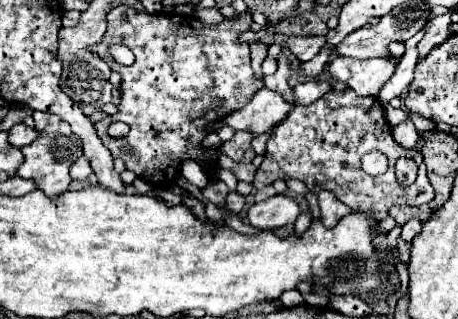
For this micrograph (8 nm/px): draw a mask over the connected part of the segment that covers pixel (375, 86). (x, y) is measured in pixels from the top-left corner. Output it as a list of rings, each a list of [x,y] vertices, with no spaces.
[[[335,57],[329,65],[333,79],[343,81],[361,97],[377,97],[381,87],[393,77],[397,63],[389,57],[373,59],[347,59]]]

